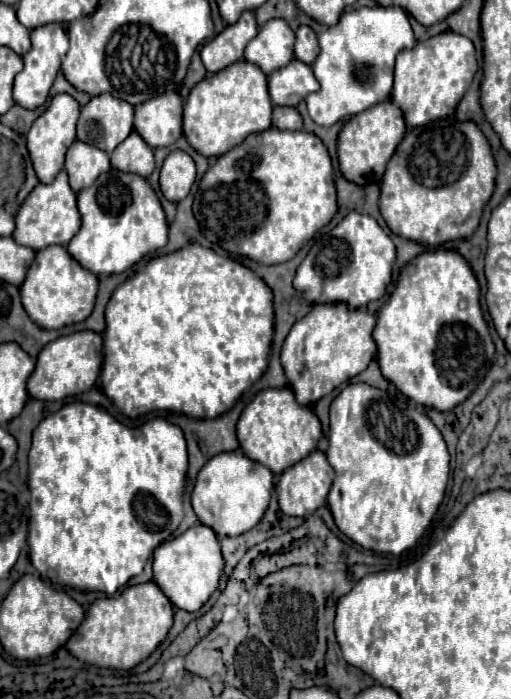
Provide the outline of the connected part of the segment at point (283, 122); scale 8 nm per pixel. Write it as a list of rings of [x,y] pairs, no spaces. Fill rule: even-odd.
[[[274,108],[274,118],[272,126],[280,130],[302,130],[302,116],[298,114],[296,108]]]

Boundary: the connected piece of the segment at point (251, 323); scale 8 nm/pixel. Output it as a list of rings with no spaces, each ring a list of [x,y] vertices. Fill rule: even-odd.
[[[190,244],[178,252],[166,254],[152,258],[146,268],[134,276],[130,276],[126,282],[122,282],[110,296],[108,306],[106,306],[106,330],[104,330],[104,364],[102,364],[102,390],[104,394],[114,402],[118,410],[130,420],[144,416],[148,412],[156,410],[168,410],[168,412],[178,412],[186,414],[190,418],[216,418],[230,410],[234,402],[242,396],[246,388],[250,388],[266,370],[268,366],[268,352],[272,344],[272,332],[274,332],[274,310],[272,310],[272,292],[264,284],[262,278],[258,278],[250,268],[242,266],[240,262],[220,256],[210,248],[202,248],[198,244]]]

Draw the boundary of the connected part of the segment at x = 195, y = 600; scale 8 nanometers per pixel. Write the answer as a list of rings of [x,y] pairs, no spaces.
[[[204,524],[188,528],[178,538],[160,544],[160,548],[154,552],[154,582],[176,608],[186,612],[196,612],[208,602],[208,598],[218,588],[222,570],[224,560],[220,554],[220,542],[216,542],[212,528]]]

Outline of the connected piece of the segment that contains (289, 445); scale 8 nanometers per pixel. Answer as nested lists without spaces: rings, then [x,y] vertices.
[[[266,388],[258,392],[242,410],[236,434],[244,456],[250,460],[260,460],[260,464],[272,468],[274,474],[280,474],[308,456],[308,452],[316,450],[316,444],[322,436],[322,426],[310,408],[296,402],[290,388]]]

